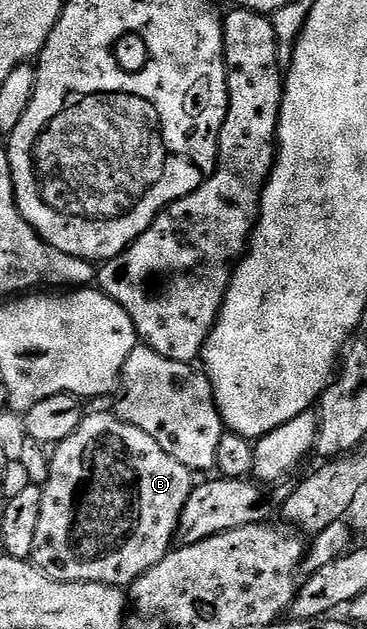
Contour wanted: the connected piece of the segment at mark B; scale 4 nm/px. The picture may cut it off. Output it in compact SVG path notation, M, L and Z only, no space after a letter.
M115 413L104 415L87 415L78 424L78 428L66 440L57 443L57 451L50 461L50 476L48 483L42 487L42 516L38 516L38 532L34 535L34 552L31 556L32 565L42 571L48 578L53 578L59 582L97 582L107 586L118 586L121 588L131 587L133 582L137 582L158 560L165 558L169 550L173 549L178 520L182 516L182 508L186 508L186 500L192 494L194 485L193 471L187 470L170 452L166 452L142 428L134 428L126 424Z

